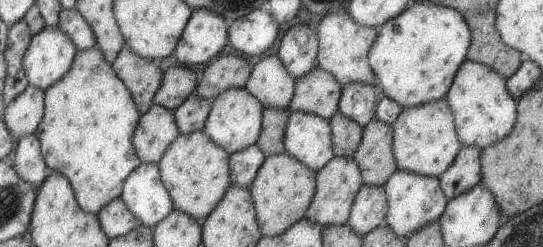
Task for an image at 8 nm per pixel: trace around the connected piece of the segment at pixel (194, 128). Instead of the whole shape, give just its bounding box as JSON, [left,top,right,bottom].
[173,93,211,133]

